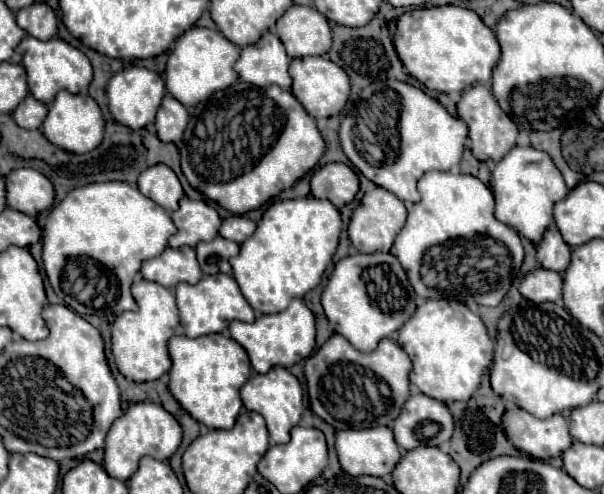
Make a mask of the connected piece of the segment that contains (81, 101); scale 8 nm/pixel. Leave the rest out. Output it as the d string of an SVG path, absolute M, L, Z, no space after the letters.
M61 90L55 98L55 102L49 106L49 114L43 122L43 134L45 138L59 146L61 150L73 152L73 154L87 154L93 148L97 148L103 140L103 116L97 106L97 102L91 96L73 96L67 90Z

